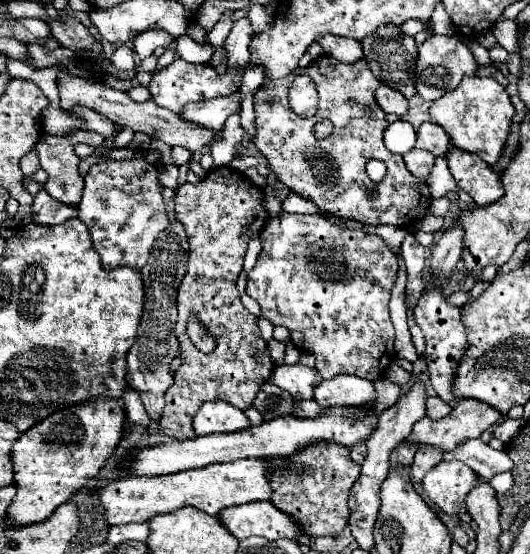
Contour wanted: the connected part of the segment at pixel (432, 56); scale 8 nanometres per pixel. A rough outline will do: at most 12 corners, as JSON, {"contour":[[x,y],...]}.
{"contour":[[459,36],[417,44],[415,90],[437,100],[477,62]]}

